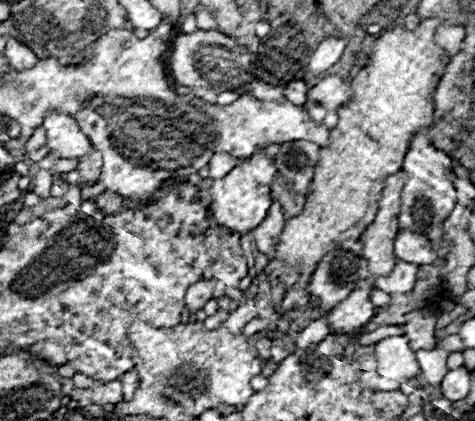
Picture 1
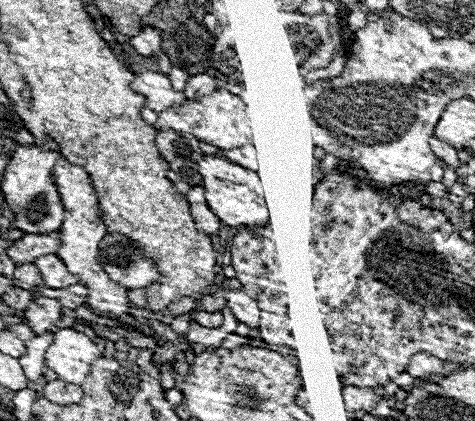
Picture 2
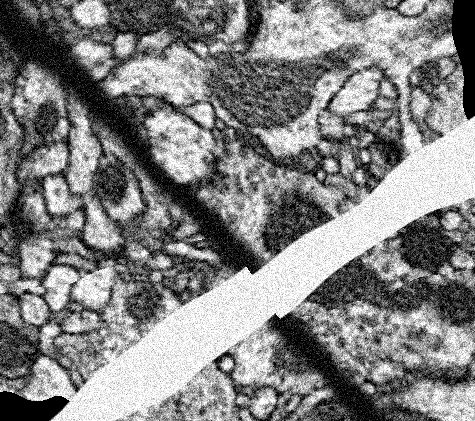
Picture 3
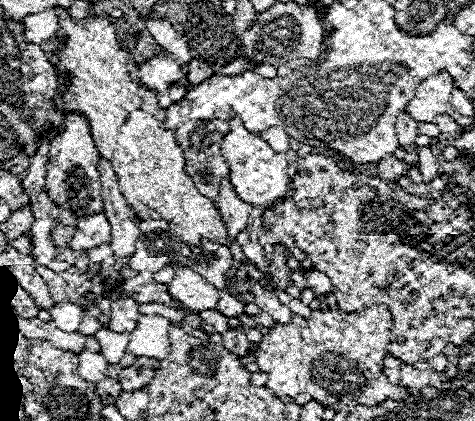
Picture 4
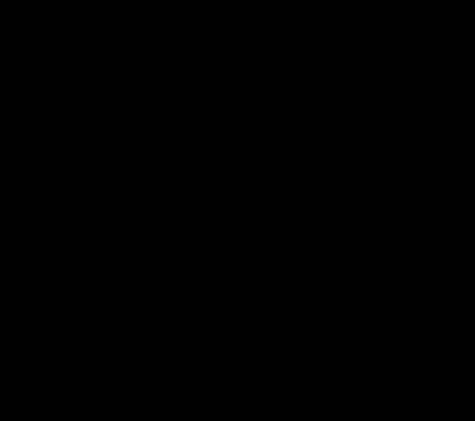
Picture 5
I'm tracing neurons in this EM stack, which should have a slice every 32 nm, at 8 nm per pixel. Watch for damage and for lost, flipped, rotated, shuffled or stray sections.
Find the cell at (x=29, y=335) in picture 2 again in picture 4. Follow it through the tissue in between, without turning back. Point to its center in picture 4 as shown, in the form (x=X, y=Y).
(x=88, y=326)

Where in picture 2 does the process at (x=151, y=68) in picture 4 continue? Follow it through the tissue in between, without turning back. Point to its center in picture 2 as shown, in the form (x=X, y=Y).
(x=161, y=97)

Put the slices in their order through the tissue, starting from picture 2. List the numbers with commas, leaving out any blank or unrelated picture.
2, 3, 1, 4

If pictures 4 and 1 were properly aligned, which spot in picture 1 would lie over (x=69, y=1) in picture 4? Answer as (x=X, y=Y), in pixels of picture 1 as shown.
(x=420, y=14)

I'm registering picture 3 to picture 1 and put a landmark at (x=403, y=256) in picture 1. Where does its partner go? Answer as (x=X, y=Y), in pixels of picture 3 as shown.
(x=59, y=168)

